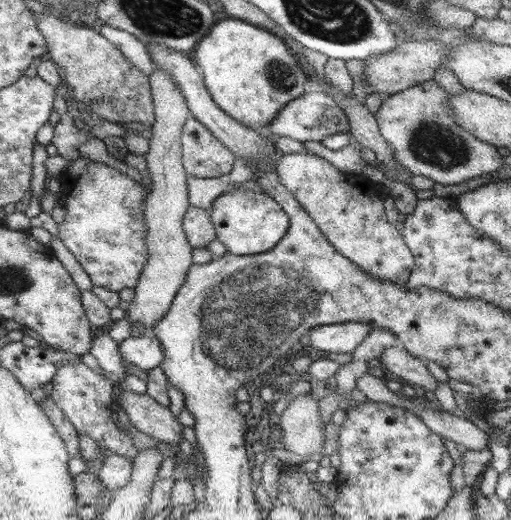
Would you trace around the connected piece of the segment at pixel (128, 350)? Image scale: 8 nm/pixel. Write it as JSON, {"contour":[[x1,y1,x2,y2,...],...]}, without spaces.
{"contour":[[152,329,147,330,144,336,130,336,118,345,123,361,142,375,157,367,163,359,161,342]]}

